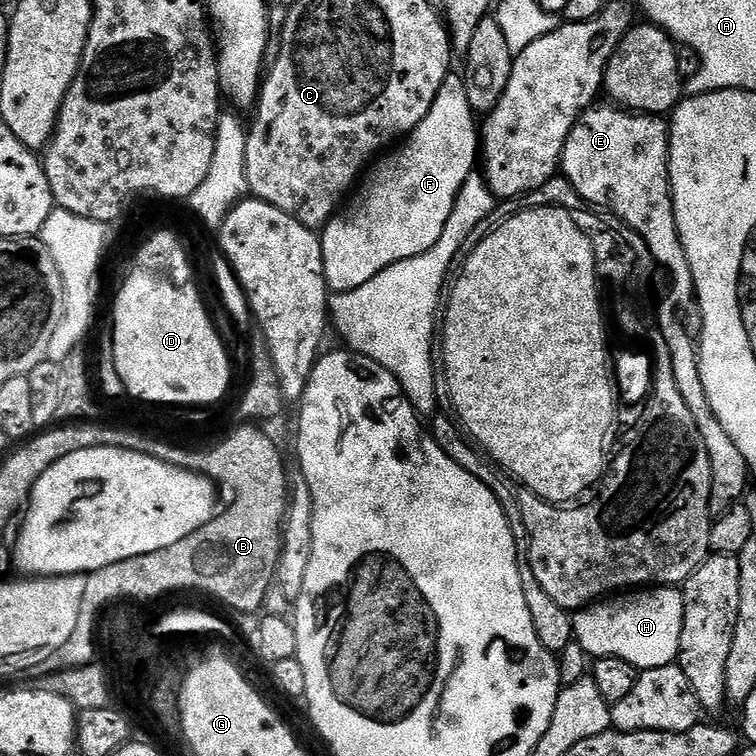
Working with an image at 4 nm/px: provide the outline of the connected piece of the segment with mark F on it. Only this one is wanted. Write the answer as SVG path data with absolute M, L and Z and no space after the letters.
M450 74L446 78L446 82L442 82L442 90L438 90L438 98L434 100L434 106L430 106L430 114L426 114L426 118L422 118L422 122L418 122L418 126L413 132L408 133L403 143L401 143L395 150L392 150L397 150L397 152L389 151L387 154L381 155L379 159L377 159L375 163L367 169L362 183L355 189L354 195L351 199L349 199L347 203L337 211L336 215L324 225L322 235L320 236L320 245L322 246L322 258L324 259L326 282L333 293L349 292L358 286L366 286L366 282L370 282L370 278L374 278L382 270L386 270L390 266L394 266L406 258L418 258L418 254L426 254L426 250L430 250L430 246L434 246L434 242L438 242L438 238L442 238L442 230L446 230L446 222L454 210L454 202L458 198L458 190L462 190L466 178L473 175L475 168L472 167L474 167L475 164L477 167L478 153L482 148L482 140L478 135L478 116L477 113L472 111L470 98L466 98L466 90L468 87L464 85L464 76L460 74L458 74L458 76L456 75L457 74Z

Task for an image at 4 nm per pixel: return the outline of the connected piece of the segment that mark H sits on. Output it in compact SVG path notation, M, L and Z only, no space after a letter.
M648 586L627 594L593 602L572 616L575 643L588 652L589 657L622 658L630 666L657 668L673 663L680 655L684 593L676 586Z

